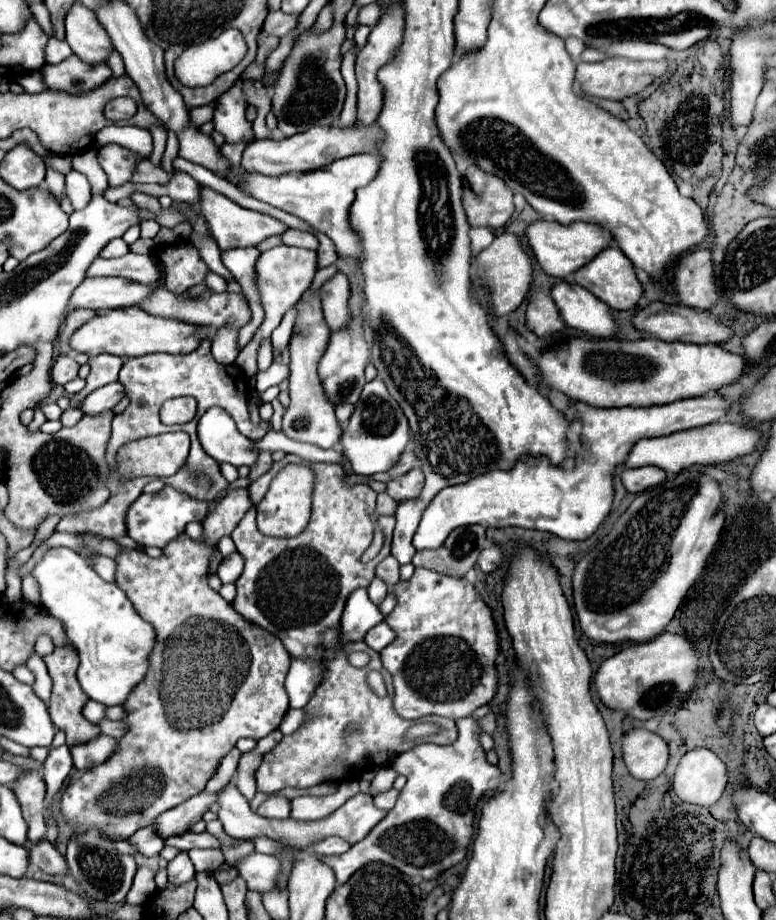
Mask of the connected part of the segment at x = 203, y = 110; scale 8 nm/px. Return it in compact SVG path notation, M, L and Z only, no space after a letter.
M216 101L214 103L208 103L208 105L202 105L202 107L194 107L192 109L192 121L196 123L196 125L204 125L206 121L212 121L212 113L214 113L214 107L216 105Z

